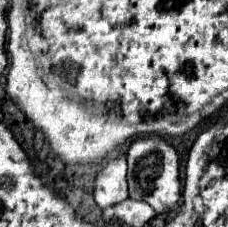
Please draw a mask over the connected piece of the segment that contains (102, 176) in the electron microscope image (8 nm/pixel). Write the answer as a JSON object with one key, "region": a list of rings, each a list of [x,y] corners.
{"region":[[[126,155],[108,159],[94,181],[94,199],[100,209],[116,205],[128,197]]]}

